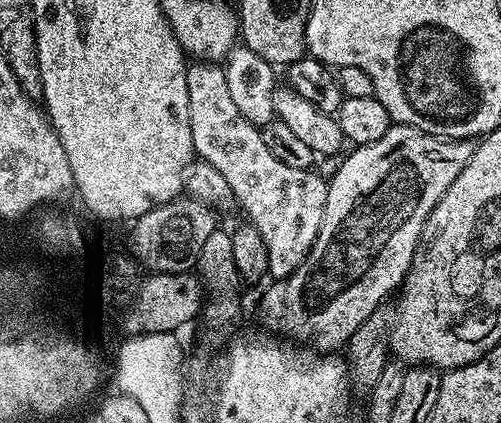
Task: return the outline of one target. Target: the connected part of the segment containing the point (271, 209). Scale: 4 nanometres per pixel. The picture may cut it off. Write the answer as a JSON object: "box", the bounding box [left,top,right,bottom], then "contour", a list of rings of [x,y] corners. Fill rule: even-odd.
{"box":[186,61,328,278],"contour":[[[195,61],[187,65],[186,79],[195,155],[228,180],[235,203],[250,217],[249,225],[260,232],[264,248],[268,248],[269,277],[287,278],[306,259],[320,232],[328,182],[313,169],[288,168],[268,152],[261,129],[244,120],[236,109],[221,65]]]}

